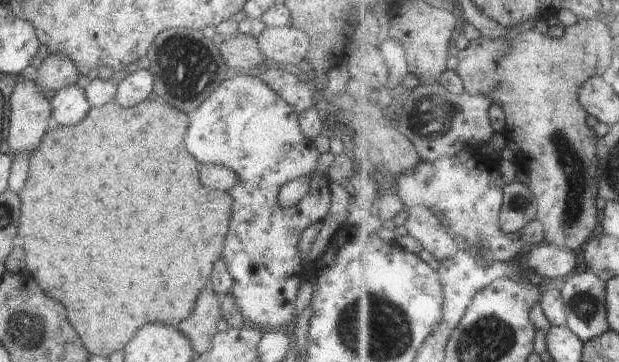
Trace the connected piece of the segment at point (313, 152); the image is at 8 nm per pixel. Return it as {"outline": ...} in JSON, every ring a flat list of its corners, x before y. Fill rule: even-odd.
{"outline":[[232,74,195,112,189,114,185,148,199,162,221,162,238,176,239,182,226,192,233,199,233,204,221,257,233,277,231,293,246,324,257,326,263,331,287,325,296,318,297,290,306,278,306,270,301,266,301,255,297,249,299,236,305,228,324,219,331,207,330,183,317,172,320,153,314,140,301,132,298,112,259,77],[300,176,311,177,309,191,296,206,282,208,277,201,281,186]]}

